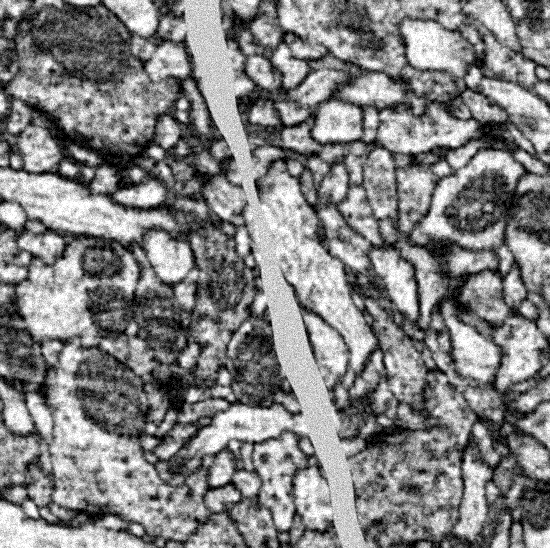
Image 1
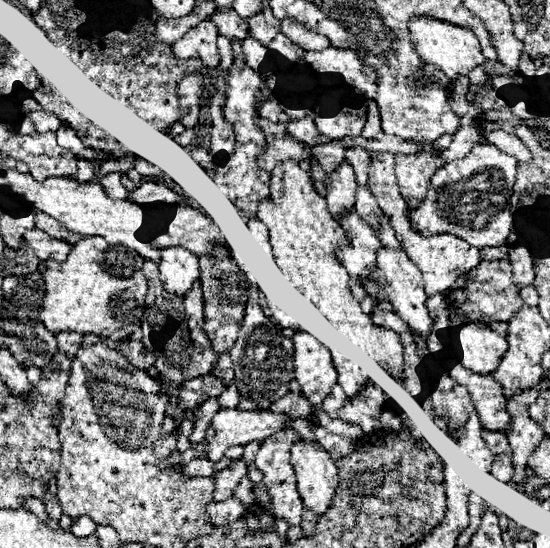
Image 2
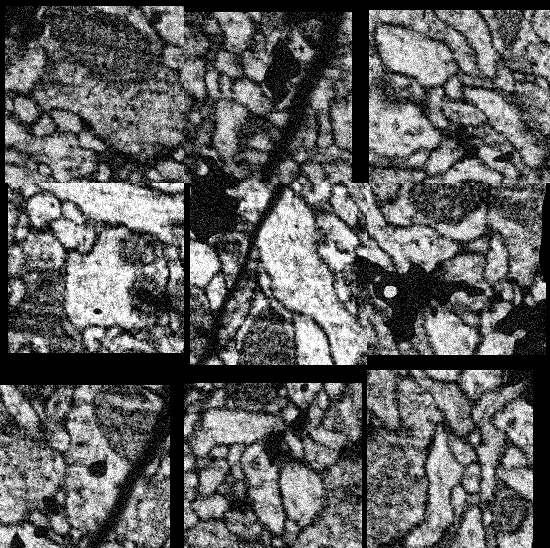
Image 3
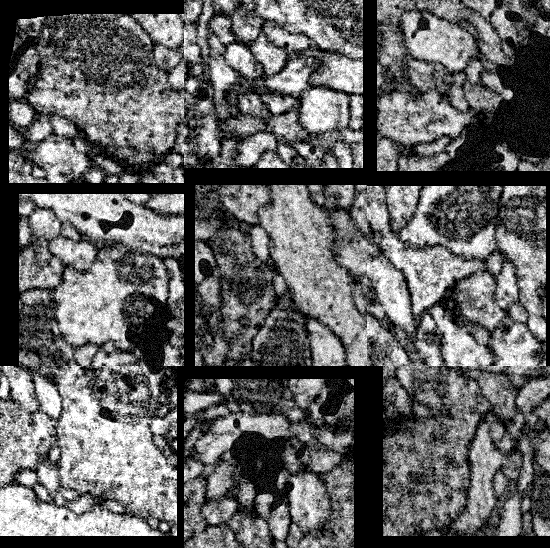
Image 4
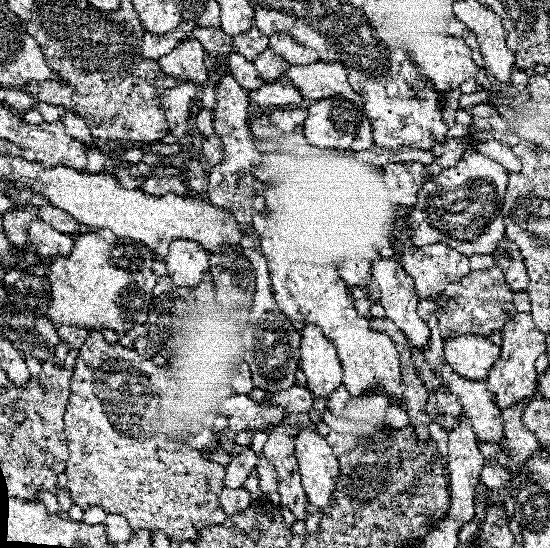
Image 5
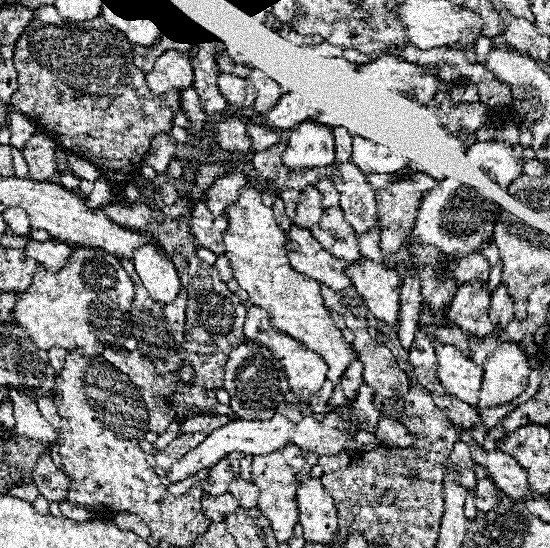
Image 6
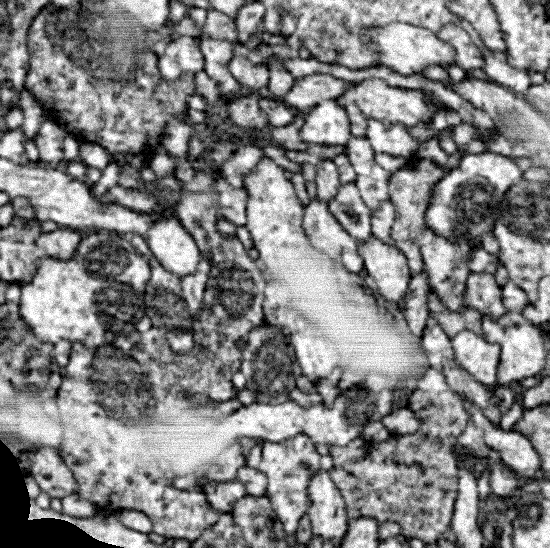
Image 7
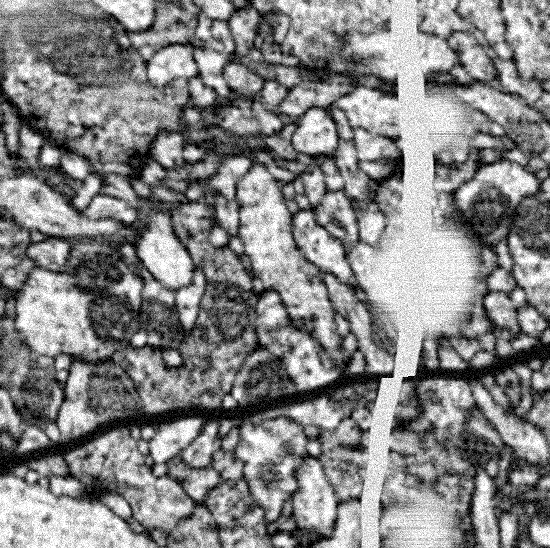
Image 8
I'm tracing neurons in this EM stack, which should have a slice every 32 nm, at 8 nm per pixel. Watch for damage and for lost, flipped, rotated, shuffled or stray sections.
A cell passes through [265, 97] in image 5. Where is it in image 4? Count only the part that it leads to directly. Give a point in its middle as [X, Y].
[297, 77]

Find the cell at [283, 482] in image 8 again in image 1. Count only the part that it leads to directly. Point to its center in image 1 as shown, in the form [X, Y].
[276, 462]

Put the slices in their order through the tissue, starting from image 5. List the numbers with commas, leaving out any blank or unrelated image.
5, 2, 3, 4, 1, 6, 7, 8

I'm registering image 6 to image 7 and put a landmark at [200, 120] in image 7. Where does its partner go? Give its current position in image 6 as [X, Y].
[184, 140]

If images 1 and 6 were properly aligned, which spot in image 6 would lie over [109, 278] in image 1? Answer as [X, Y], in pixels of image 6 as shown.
[108, 292]

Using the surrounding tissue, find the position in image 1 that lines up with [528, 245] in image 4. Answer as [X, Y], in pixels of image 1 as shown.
[539, 240]

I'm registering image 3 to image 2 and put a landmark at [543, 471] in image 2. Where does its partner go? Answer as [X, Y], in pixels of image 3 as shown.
[513, 482]

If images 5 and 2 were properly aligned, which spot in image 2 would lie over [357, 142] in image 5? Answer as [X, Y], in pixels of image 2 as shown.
[367, 130]

